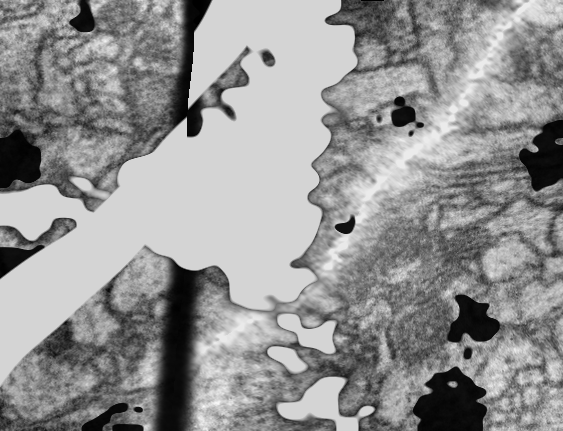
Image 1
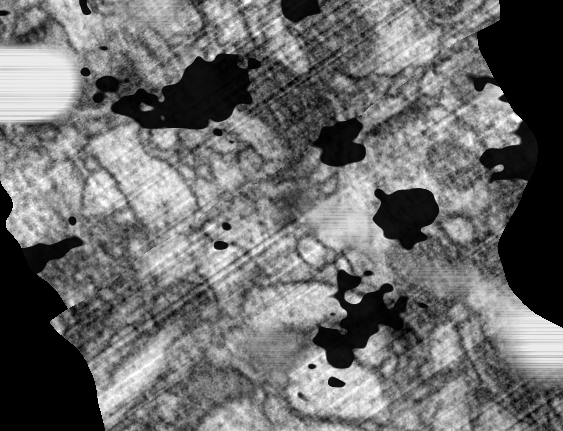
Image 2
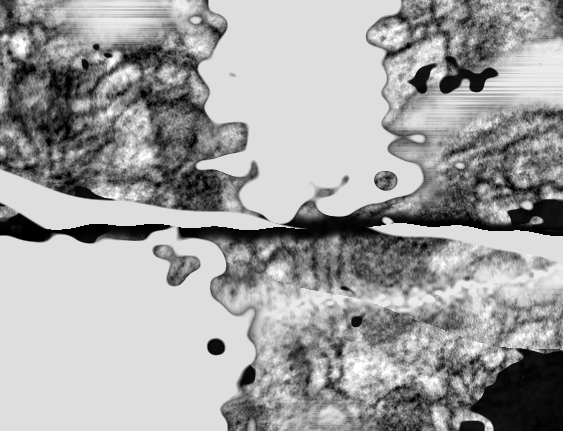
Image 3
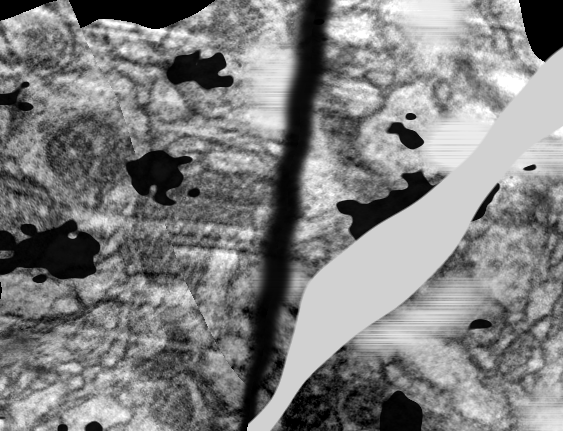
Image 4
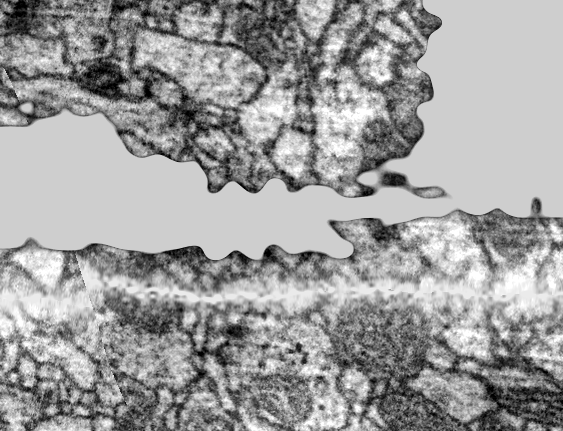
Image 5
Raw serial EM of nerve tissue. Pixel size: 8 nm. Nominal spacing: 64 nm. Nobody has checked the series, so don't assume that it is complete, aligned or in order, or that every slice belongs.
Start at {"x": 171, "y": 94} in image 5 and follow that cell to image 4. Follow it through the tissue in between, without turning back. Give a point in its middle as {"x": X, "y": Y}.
{"x": 232, "y": 350}

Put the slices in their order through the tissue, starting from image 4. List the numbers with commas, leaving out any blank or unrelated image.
4, 2, 3, 5, 1

